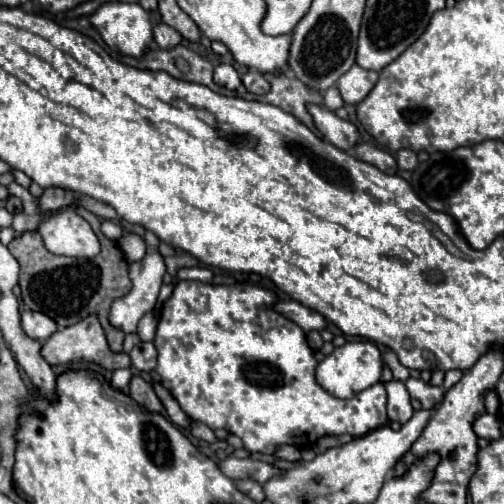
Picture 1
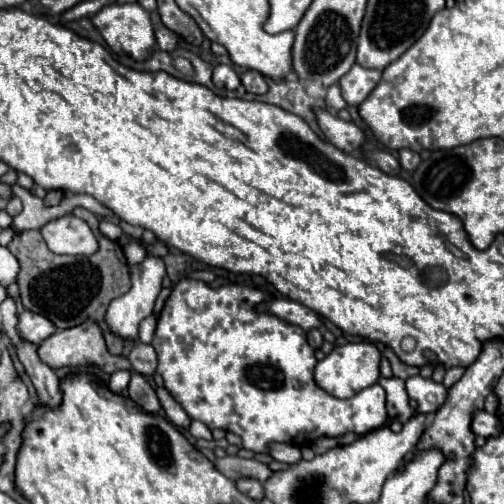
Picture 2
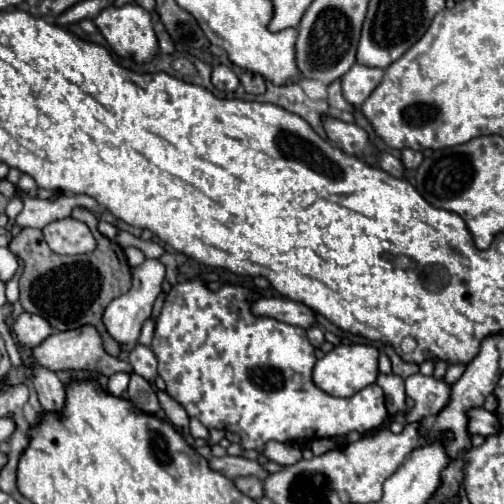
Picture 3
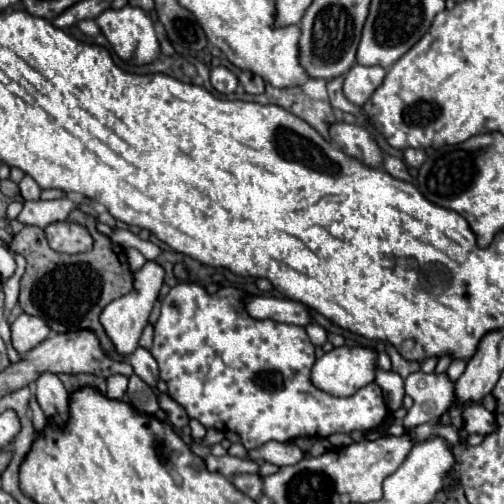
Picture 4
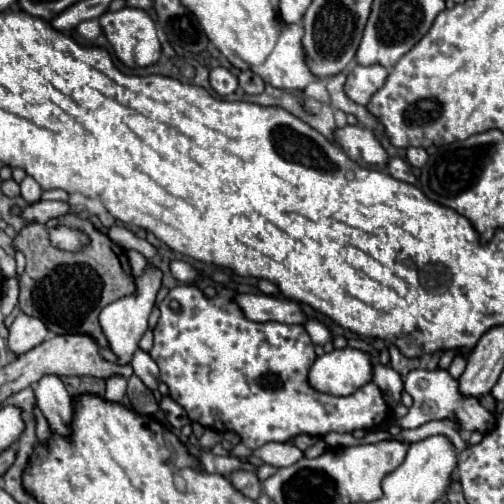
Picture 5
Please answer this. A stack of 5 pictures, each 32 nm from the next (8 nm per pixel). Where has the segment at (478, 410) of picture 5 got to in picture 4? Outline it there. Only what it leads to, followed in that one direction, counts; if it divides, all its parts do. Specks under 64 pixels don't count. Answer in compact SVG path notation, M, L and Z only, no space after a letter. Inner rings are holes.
M412 372L406 378L406 394L412 396L414 406L402 420L404 428L416 428L424 422L440 420L452 406L458 406L454 382L448 374ZM470 402L470 404L464 404L464 406L458 406L460 410L460 416L462 416L462 422L464 422L464 430L468 434L490 434L496 430L496 420L494 420L494 414L488 412L482 404L476 404L476 402Z

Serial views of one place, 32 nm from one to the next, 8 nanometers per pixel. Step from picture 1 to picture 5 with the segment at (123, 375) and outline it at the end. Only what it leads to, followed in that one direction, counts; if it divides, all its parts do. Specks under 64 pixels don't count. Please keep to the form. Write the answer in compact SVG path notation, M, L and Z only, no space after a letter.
M110 376L106 382L106 400L108 402L122 402L126 394L126 378L122 376Z

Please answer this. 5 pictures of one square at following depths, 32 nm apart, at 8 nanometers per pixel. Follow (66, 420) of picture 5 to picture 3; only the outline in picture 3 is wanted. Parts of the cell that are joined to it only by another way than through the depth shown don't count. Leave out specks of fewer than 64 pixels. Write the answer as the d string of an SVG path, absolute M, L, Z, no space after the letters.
M34 368L32 382L36 388L38 400L42 404L42 410L50 414L60 414L66 404L66 388L58 380L58 376L44 368Z

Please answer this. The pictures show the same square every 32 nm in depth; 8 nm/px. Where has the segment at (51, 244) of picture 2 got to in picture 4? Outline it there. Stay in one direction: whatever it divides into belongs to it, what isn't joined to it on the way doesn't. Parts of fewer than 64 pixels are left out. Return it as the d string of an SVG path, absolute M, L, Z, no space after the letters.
M54 222L46 226L46 236L48 236L48 244L52 244L52 248L56 248L58 252L76 254L92 248L92 236L80 224Z

